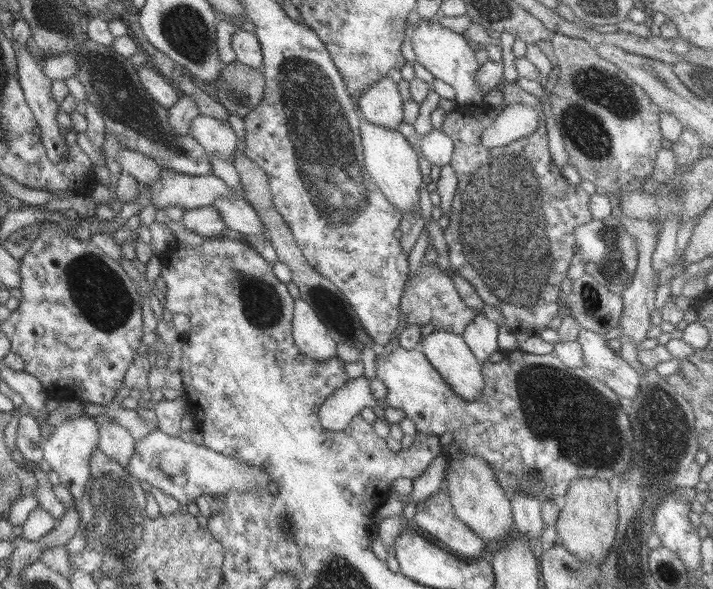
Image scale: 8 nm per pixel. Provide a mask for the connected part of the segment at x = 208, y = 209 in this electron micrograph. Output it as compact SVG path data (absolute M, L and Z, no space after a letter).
M211 205L185 210L179 222L185 230L199 236L214 236L225 229L225 224Z

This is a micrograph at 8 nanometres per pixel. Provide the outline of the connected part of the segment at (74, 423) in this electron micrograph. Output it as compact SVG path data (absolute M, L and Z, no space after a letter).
M79 416L53 427L49 438L43 440L40 446L42 458L49 465L51 473L57 475L59 485L67 489L75 502L81 498L89 481L89 457L93 454L93 450L97 450L97 439L99 439L98 423L87 416Z

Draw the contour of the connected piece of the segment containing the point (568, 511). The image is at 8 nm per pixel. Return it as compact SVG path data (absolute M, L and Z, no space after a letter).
M595 477L573 478L559 503L561 504L561 510L554 524L557 543L565 547L565 550L569 551L573 557L581 562L601 564L601 561L607 558L607 551L613 544L617 526L616 494L613 491L612 484Z

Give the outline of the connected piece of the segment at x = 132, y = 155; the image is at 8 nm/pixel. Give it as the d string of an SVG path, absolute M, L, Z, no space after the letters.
M123 146L118 150L116 156L116 161L121 168L121 172L135 179L135 182L149 185L153 184L155 180L159 180L161 166L157 165L151 157Z

